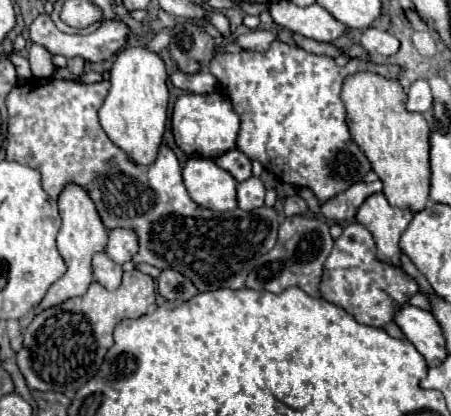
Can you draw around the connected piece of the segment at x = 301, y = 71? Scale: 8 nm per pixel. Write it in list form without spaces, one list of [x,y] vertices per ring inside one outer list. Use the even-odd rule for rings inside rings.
[[[272,41],[262,53],[250,49],[222,53],[210,63],[210,73],[220,81],[240,117],[236,147],[248,159],[260,161],[280,181],[308,187],[320,205],[370,171],[370,161],[350,137],[346,109],[340,99],[346,77],[360,71],[372,71],[388,79],[400,75],[398,65],[378,65],[366,59],[350,59],[344,67],[338,67],[332,57],[314,55],[282,41]]]

